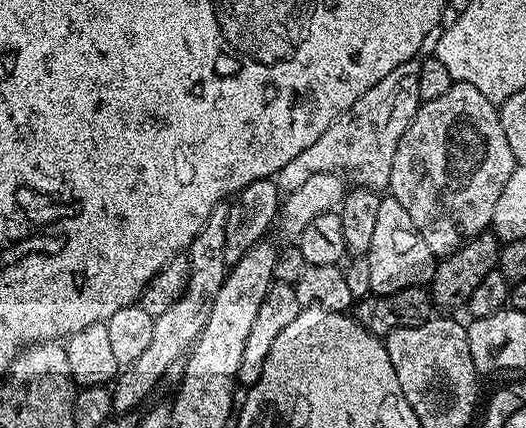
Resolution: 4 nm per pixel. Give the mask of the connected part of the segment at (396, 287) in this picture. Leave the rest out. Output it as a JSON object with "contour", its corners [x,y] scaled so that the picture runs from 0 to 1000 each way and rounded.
{"contour":[[[741,456],[721,463],[717,523],[709,528],[709,568],[702,568],[696,603],[702,614],[705,685],[724,689],[740,689],[787,666],[810,668],[827,640],[831,617],[827,591],[816,586],[816,568],[800,558],[800,540],[793,540],[785,512],[778,512],[778,493],[770,493],[770,484],[762,484],[762,474],[755,474],[755,465]]]}

